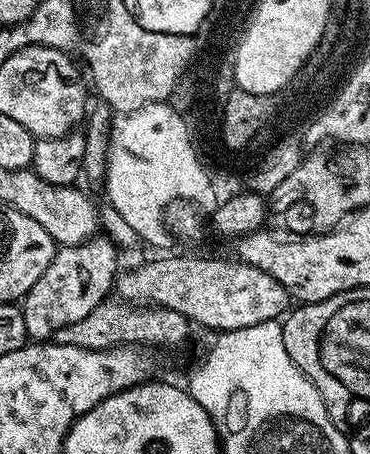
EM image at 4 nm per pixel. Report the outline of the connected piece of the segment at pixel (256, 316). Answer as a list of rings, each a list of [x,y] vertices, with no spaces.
[[[167,254],[131,271],[123,270],[116,280],[116,295],[123,303],[163,307],[180,313],[191,324],[211,327],[221,333],[260,325],[287,314],[290,294],[264,269],[231,259],[197,259],[194,255]]]

